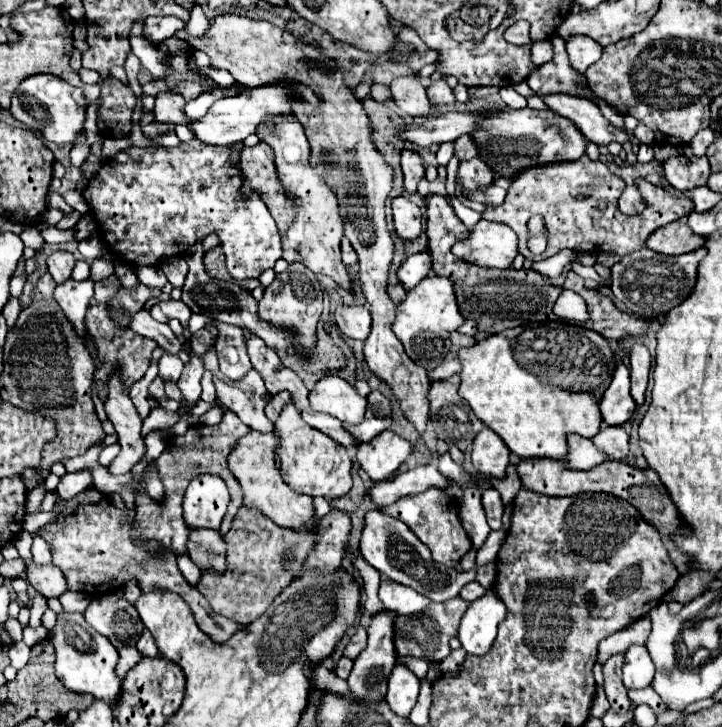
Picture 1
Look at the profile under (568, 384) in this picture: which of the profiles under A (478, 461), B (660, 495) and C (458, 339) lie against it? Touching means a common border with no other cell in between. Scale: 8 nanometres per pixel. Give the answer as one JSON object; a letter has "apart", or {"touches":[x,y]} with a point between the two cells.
{"A":{"touches":[501,439]},"B":{"touches":[540,458]},"C":{"touches":[466,347]}}

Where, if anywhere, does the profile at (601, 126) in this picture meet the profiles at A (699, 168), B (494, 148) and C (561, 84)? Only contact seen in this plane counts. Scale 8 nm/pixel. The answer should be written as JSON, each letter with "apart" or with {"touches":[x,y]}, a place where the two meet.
{"A":"apart","B":{"touches":[570,121]},"C":{"touches":[566,93]}}

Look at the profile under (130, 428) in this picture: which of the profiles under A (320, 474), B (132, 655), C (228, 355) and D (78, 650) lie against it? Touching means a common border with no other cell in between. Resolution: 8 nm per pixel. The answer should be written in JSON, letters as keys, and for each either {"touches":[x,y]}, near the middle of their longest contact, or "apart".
{"A":"apart","B":"apart","C":"apart","D":"apart"}

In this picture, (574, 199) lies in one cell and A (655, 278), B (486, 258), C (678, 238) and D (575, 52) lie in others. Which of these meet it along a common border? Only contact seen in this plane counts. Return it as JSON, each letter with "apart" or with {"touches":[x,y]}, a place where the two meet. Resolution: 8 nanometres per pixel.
{"A":{"touches":[633,251]},"B":{"touches":[509,228]},"C":{"touches":[658,228]},"D":"apart"}

